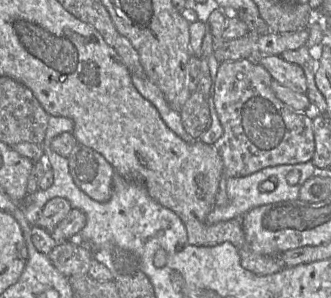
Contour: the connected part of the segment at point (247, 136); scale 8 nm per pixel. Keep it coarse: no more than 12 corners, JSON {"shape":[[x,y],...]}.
{"shape":[[253,59],[223,61],[213,100],[224,178],[312,160],[295,111]]}

